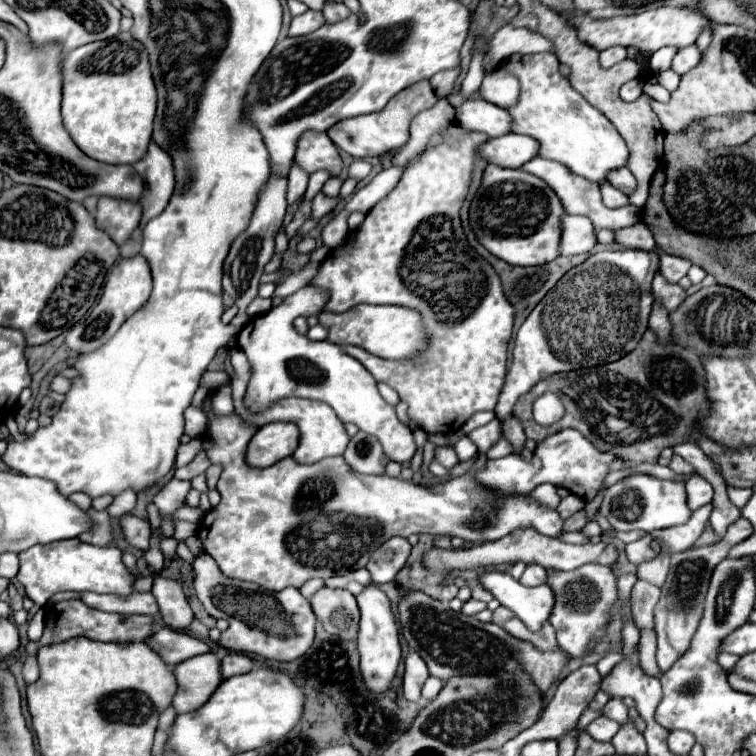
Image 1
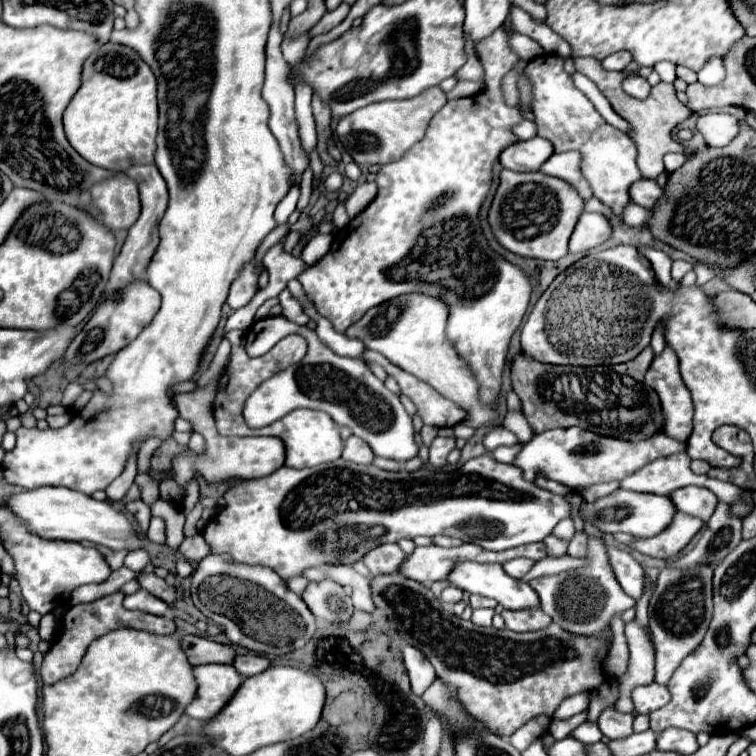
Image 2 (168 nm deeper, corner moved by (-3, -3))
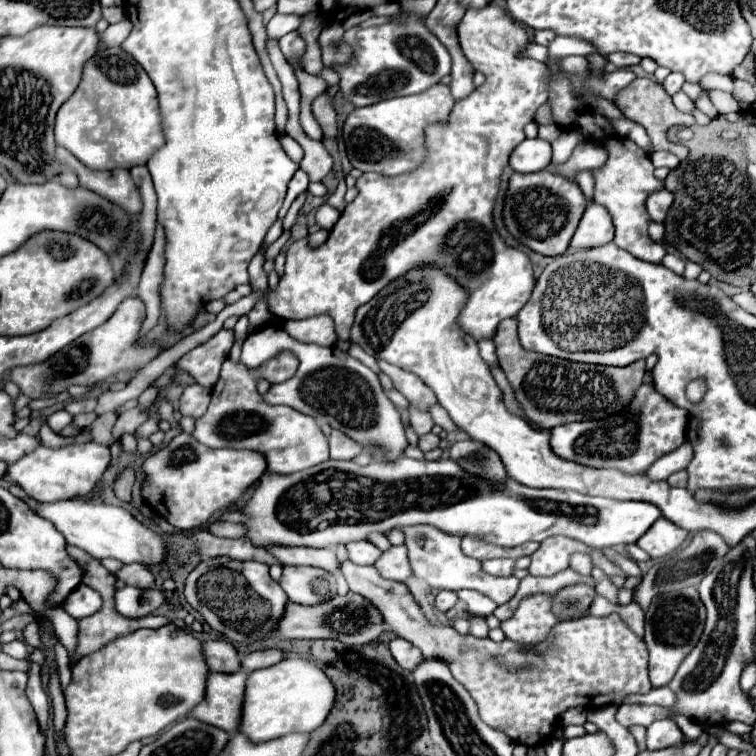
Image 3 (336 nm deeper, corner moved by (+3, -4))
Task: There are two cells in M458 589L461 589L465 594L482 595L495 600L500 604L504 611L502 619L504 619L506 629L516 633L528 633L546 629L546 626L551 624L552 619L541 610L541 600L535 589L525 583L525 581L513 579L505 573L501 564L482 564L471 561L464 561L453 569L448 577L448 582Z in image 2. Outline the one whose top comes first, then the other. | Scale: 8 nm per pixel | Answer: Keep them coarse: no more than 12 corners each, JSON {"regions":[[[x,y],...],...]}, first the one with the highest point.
{"regions":[[[464,561],[447,583],[504,610],[534,610],[541,600],[529,583],[501,564]],[[541,608],[504,610],[506,629],[528,633],[546,629],[551,617]]]}

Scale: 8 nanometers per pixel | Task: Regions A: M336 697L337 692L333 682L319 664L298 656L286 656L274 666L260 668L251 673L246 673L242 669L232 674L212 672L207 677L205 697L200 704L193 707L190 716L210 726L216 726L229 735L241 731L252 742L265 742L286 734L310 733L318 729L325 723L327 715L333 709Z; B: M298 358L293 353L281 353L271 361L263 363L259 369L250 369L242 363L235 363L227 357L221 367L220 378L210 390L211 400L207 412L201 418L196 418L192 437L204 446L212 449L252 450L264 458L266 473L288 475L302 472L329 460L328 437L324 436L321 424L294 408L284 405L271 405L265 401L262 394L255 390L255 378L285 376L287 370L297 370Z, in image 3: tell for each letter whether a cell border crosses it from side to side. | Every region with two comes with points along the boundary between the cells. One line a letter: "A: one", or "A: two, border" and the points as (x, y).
A: two, border (248, 673), (245, 680), (245, 696), (242, 701), (240, 730)
B: one

